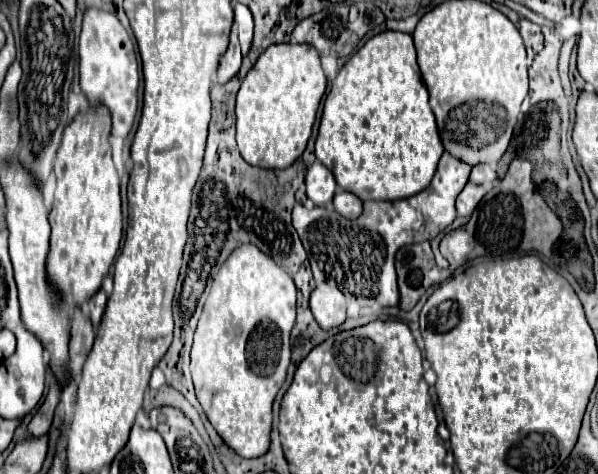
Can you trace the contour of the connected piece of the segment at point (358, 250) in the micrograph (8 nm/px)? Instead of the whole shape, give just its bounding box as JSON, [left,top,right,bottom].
[292,151,472,307]

